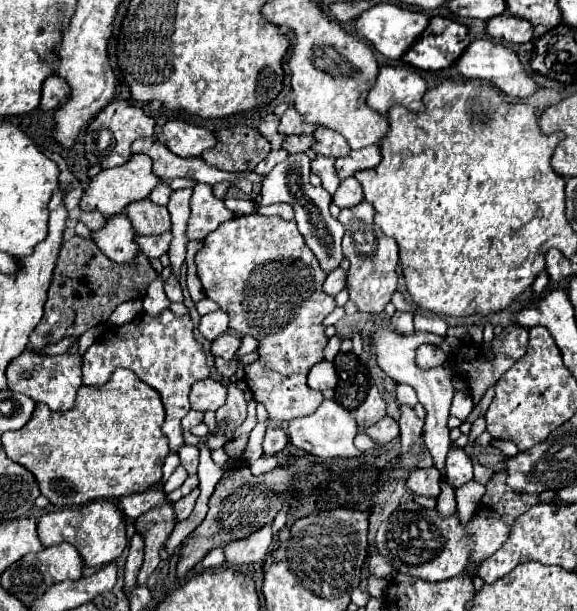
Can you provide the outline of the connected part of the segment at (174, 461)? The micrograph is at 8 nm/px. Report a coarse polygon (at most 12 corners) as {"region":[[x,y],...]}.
{"region":[[170,451],[162,467],[162,481],[165,483],[177,466],[178,454]]}

